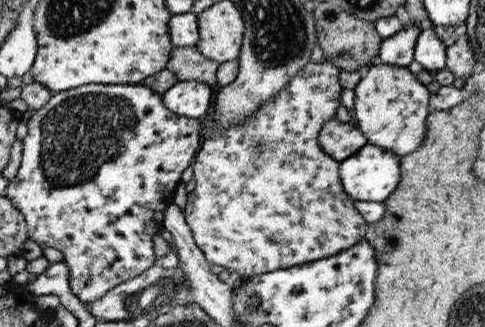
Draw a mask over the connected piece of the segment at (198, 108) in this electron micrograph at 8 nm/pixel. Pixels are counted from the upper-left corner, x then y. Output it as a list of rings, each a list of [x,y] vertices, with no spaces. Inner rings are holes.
[[[183,81],[161,94],[172,113],[201,119],[211,105],[211,87],[201,81]]]

